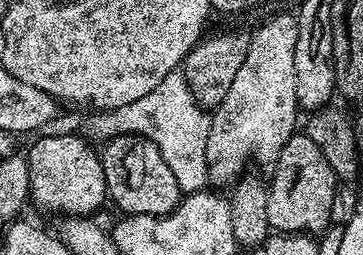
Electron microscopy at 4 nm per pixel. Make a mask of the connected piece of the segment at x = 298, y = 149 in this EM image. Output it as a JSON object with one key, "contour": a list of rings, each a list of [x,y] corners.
{"contour":[[[295,134],[279,150],[279,158],[271,166],[273,177],[268,177],[267,222],[277,234],[320,234],[330,225],[331,210],[336,202],[337,176],[332,172],[331,162],[307,135]]]}

